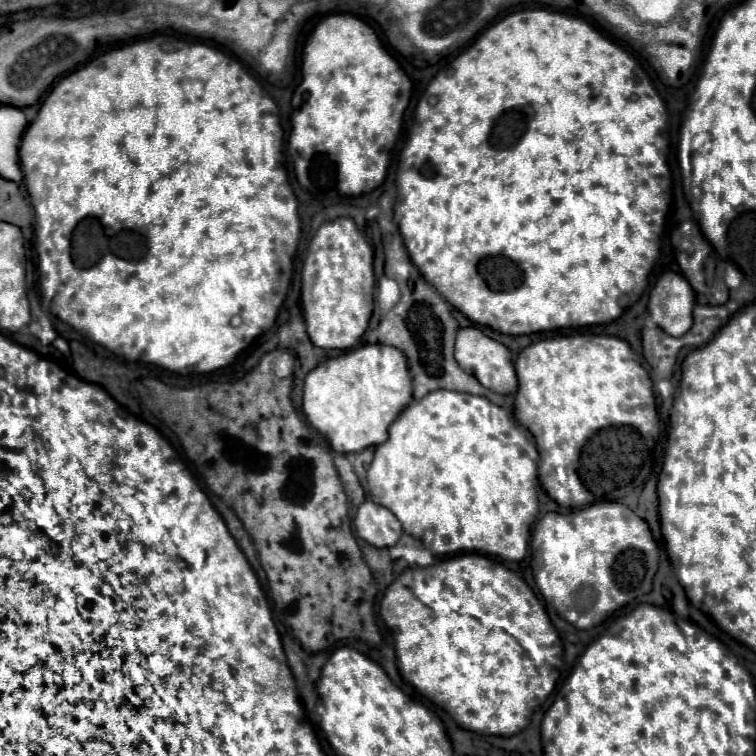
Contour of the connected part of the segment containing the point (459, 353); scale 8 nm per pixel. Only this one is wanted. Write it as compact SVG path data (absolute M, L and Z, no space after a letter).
M476 327L460 329L456 335L454 355L456 355L456 363L460 363L460 367L464 371L468 371L472 377L476 377L486 389L496 391L496 393L504 393L504 395L516 391L516 371L510 361L508 347L486 337L480 329L476 329Z

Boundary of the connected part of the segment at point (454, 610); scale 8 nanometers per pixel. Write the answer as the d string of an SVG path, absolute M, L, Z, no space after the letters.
M480 553L456 555L426 569L406 569L384 591L380 613L387 627L394 631L400 675L468 731L504 737L520 733L528 725L534 709L543 704L559 680L562 647L542 603L522 577Z

